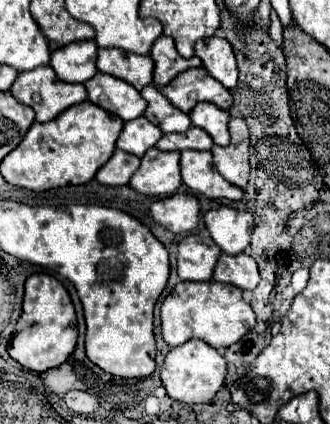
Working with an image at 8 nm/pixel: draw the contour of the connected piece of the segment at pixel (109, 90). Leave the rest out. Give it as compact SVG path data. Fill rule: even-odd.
M96 72L90 80L84 82L84 86L92 104L106 108L122 120L134 120L146 110L146 100L142 100L140 92L114 76Z

